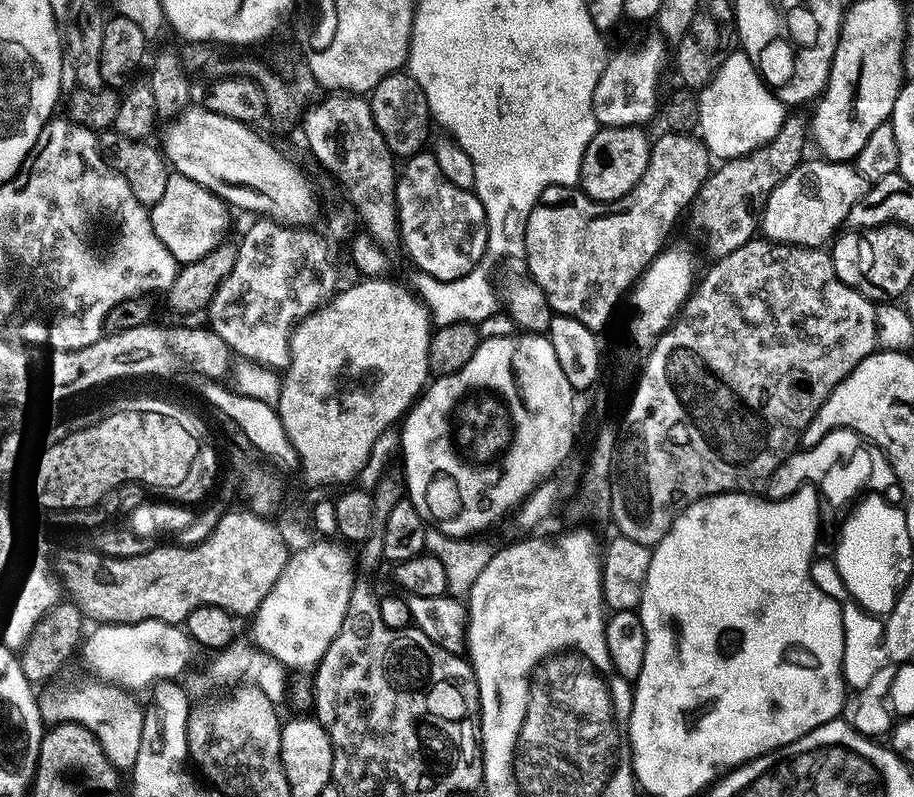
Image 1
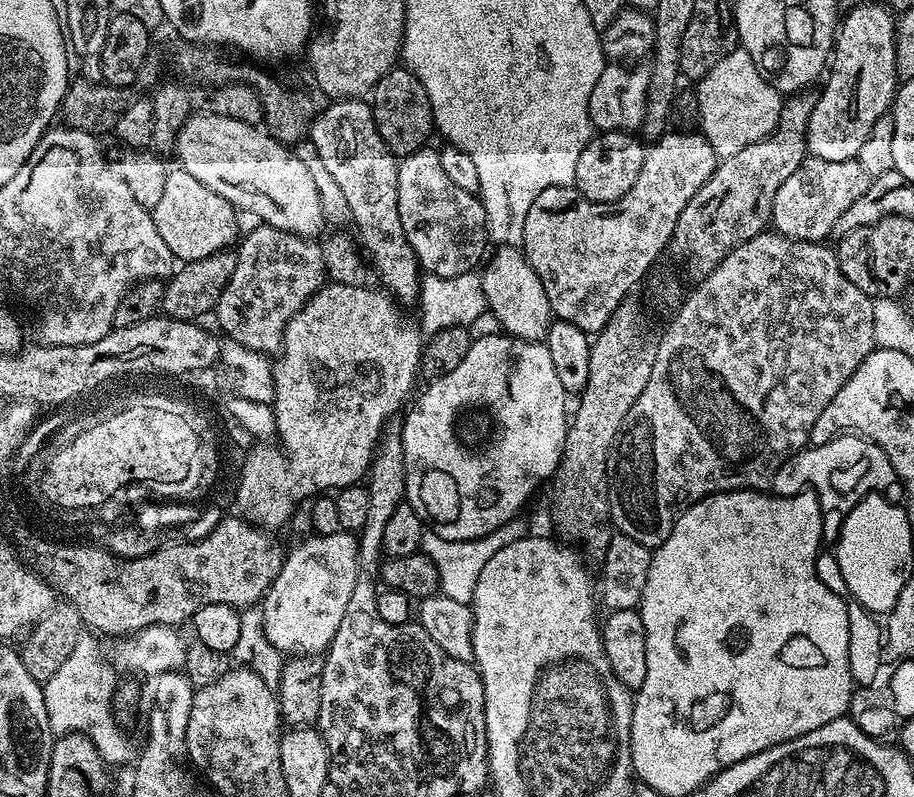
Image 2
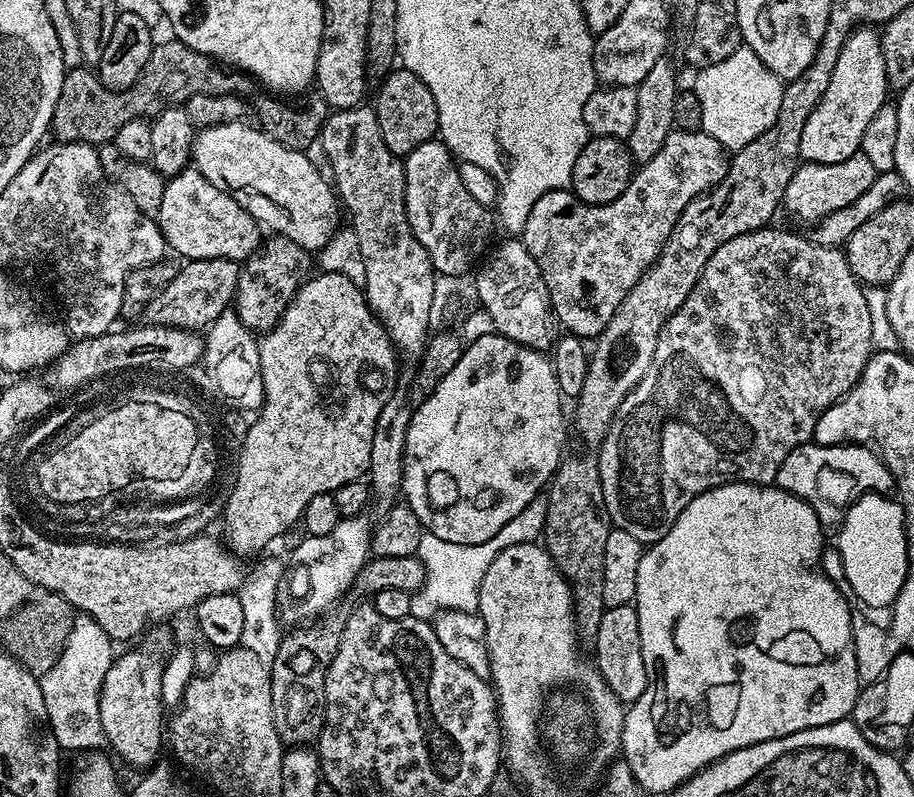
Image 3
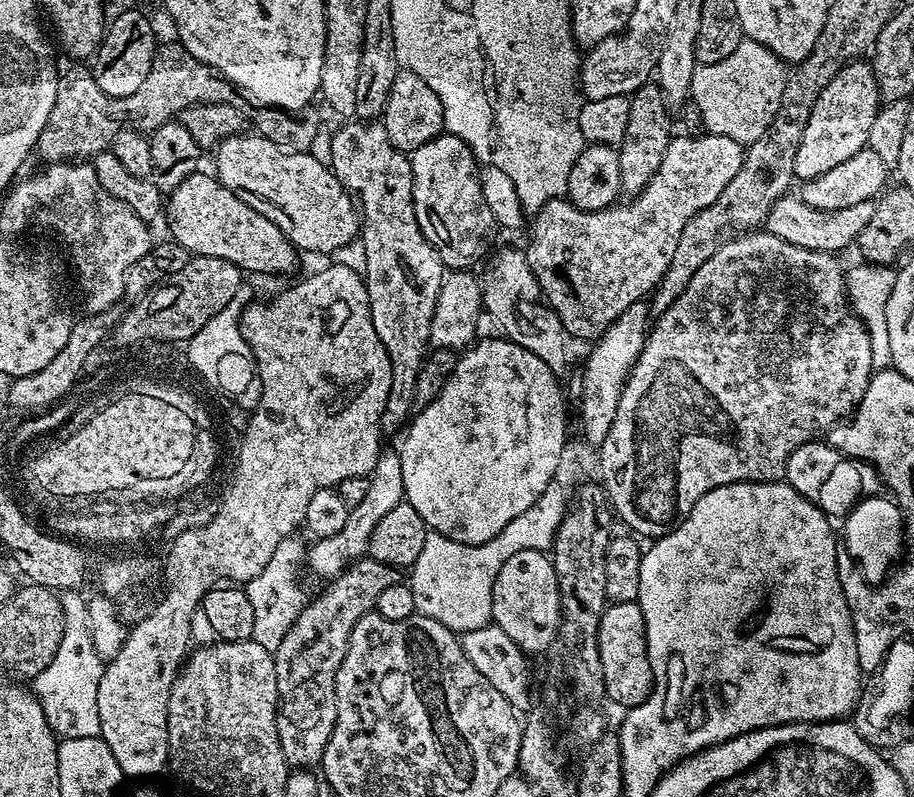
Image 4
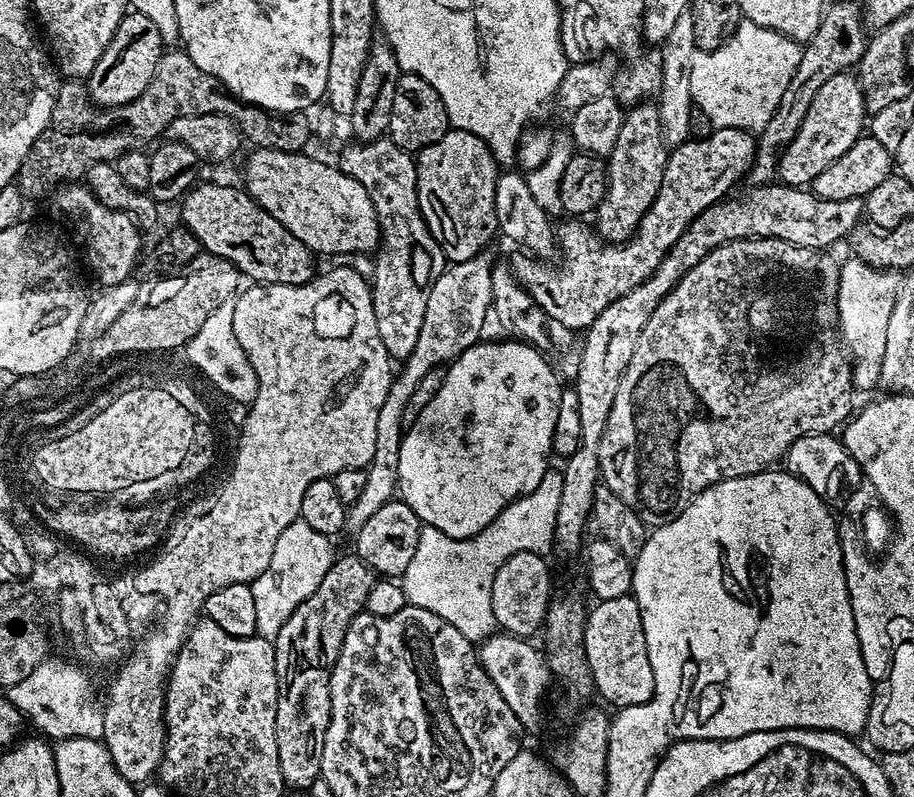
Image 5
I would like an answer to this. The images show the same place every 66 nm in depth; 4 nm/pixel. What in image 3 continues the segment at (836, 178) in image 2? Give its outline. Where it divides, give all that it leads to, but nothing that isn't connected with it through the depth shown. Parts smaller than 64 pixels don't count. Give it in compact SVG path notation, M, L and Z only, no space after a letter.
M862 154L829 164L804 162L797 168L794 178L790 178L790 186L786 186L782 204L785 209L788 207L788 212L792 216L797 216L800 220L818 222L824 216L834 214L834 210L842 210L842 206L850 206L854 198L866 194L876 175L874 166L870 164L870 158Z

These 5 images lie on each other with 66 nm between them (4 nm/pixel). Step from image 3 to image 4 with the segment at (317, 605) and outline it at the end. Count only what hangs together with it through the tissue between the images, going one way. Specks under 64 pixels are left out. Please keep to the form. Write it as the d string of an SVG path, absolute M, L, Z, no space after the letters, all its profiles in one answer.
M385 447L381 451L380 457L374 462L370 475L367 477L368 489L366 494L357 504L351 505L348 510L346 523L342 530L330 538L321 540L313 539L312 545L306 548L306 564L313 568L318 575L323 578L331 578L339 572L343 572L349 564L359 560L361 556L368 552L368 539L374 534L378 522L382 518L393 515L401 507L404 500L404 483L402 482L402 462L399 451L395 447Z

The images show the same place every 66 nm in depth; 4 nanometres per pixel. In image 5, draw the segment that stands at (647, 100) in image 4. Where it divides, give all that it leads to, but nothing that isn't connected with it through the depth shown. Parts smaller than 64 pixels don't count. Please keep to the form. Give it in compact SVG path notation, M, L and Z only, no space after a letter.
M637 102L625 113L622 130L614 141L614 150L606 157L608 189L594 213L594 231L601 241L609 245L623 244L635 232L636 226L650 210L666 170L670 153L664 143L660 125L660 109L652 102Z

